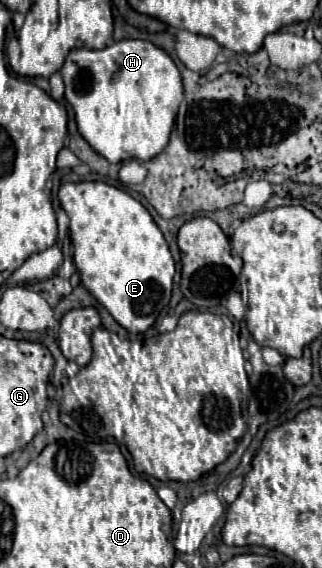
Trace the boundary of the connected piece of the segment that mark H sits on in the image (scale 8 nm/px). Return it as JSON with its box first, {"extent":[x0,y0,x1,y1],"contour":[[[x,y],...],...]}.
{"extent":[60,40,182,162],"contour":[[[120,40],[102,50],[72,50],[60,70],[66,84],[66,100],[76,114],[78,132],[84,140],[106,160],[122,162],[130,158],[150,160],[164,150],[170,138],[170,130],[176,120],[178,106],[182,102],[182,78],[174,60],[166,50],[154,46],[148,40]]]}

